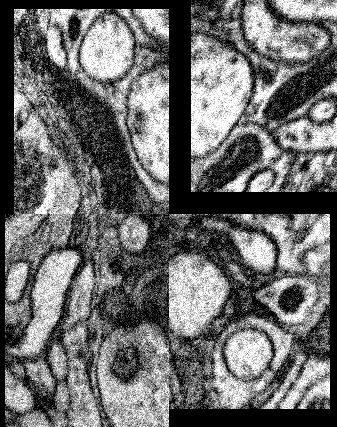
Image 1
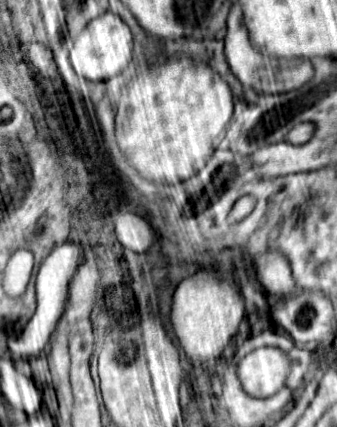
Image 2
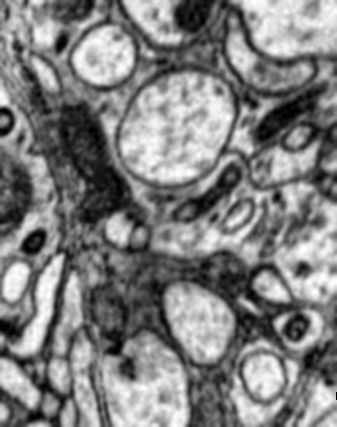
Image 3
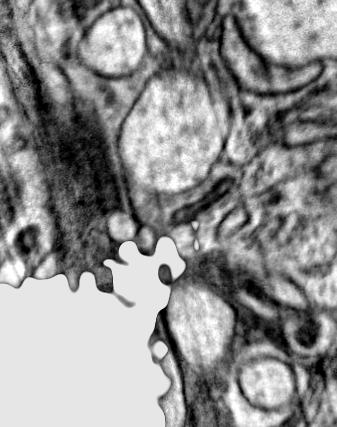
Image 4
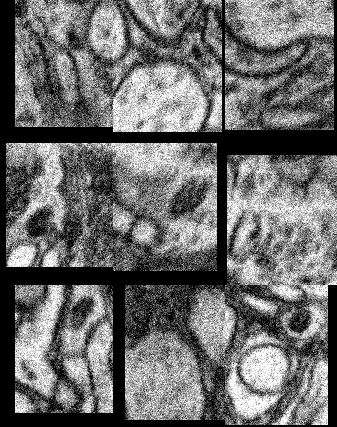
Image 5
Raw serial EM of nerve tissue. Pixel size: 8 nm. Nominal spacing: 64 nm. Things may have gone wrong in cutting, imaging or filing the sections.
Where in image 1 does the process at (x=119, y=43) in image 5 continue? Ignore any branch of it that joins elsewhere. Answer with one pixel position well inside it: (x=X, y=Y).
(x=108, y=51)

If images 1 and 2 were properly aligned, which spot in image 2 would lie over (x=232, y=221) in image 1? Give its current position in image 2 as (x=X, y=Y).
(x=250, y=237)

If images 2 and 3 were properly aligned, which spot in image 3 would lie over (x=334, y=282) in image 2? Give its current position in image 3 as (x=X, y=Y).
(x=324, y=290)

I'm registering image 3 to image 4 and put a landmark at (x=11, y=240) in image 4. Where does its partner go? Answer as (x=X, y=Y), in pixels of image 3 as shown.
(x=17, y=244)

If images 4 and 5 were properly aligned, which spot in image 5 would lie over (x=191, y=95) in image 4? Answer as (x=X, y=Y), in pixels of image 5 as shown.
(x=173, y=75)

